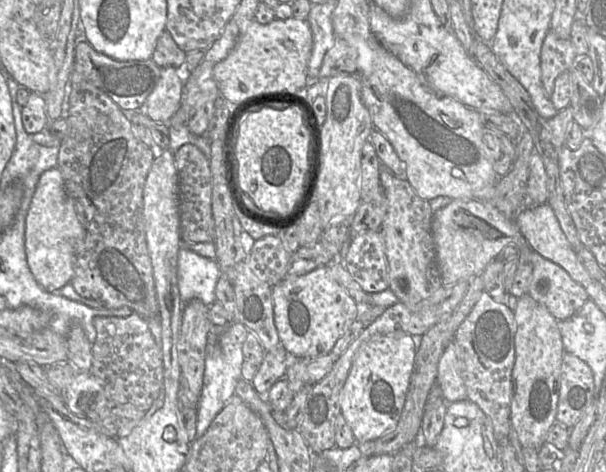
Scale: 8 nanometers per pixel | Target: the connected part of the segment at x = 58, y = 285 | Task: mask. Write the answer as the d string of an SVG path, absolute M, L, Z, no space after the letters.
M58 167L46 170L38 180L26 218L25 253L36 282L47 292L55 293L71 283L74 264L85 232L74 204L66 193Z

